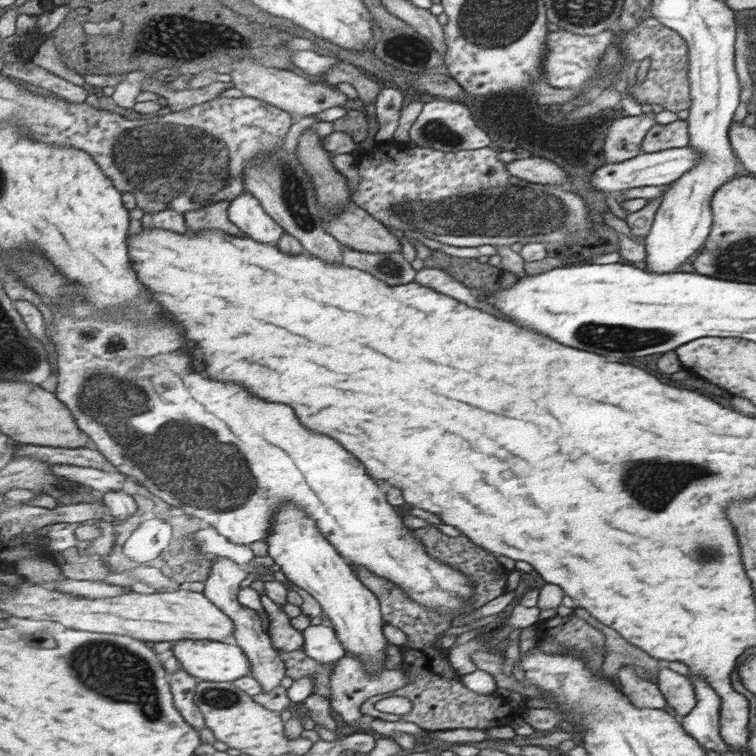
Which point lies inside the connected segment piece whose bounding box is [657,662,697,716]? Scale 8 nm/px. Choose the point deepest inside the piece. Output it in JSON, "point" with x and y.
{"point":[678,690]}

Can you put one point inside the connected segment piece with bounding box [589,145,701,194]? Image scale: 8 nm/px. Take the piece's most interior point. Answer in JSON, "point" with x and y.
{"point":[662,168]}

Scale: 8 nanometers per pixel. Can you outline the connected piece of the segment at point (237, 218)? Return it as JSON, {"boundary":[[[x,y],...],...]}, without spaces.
{"boundary":[[[244,191],[229,202],[229,219],[254,240],[276,245],[283,228],[263,209],[260,201]]]}

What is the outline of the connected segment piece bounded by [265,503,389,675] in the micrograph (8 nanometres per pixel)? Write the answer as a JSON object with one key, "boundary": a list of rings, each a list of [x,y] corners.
{"boundary":[[[288,503],[273,516],[273,531],[269,534],[265,540],[267,556],[280,566],[289,582],[316,598],[323,613],[332,622],[332,628],[345,652],[356,654],[358,657],[355,659],[363,664],[363,669],[369,675],[385,669],[389,644],[386,644],[382,634],[384,620],[380,616],[379,597],[354,576],[345,557],[326,540],[317,522],[302,507]]]}

